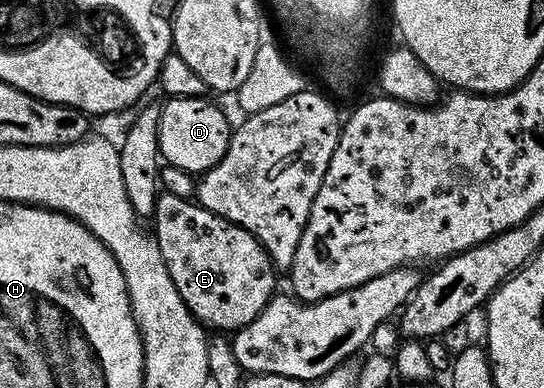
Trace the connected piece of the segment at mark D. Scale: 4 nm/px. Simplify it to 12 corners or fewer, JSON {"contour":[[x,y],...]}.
{"contour":[[204,96],[163,101],[164,164],[203,174],[233,125]]}

